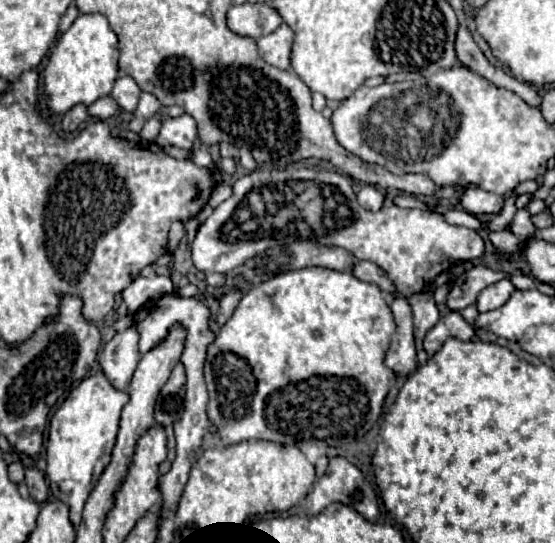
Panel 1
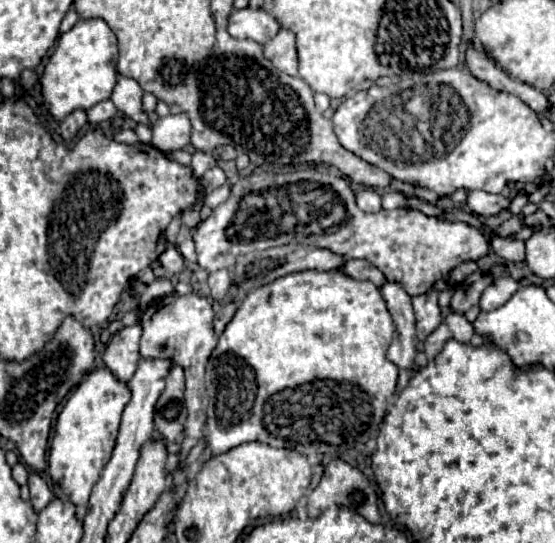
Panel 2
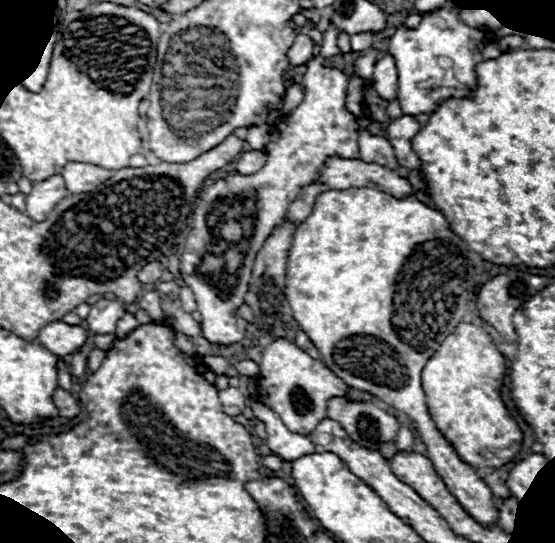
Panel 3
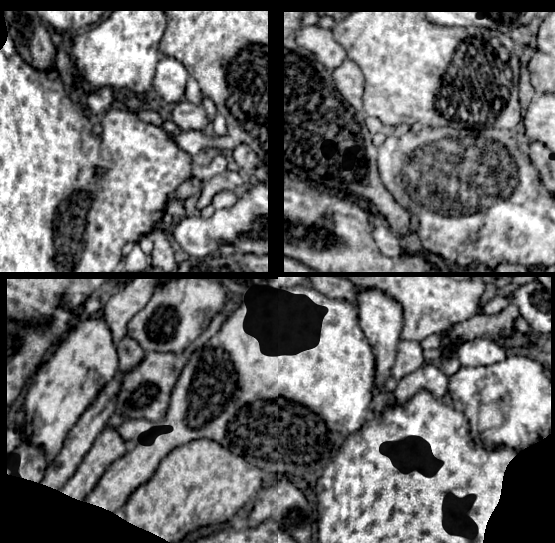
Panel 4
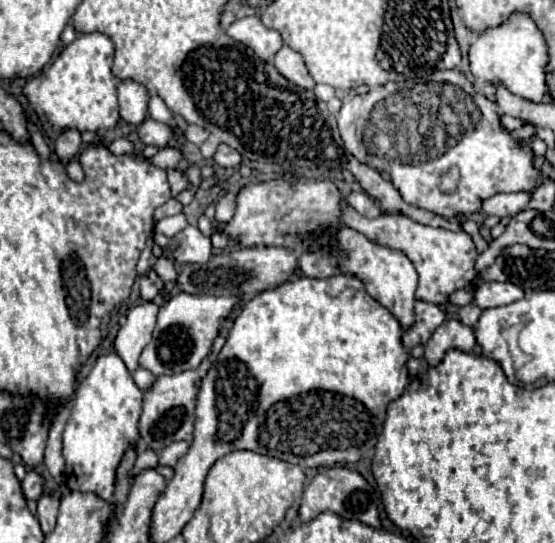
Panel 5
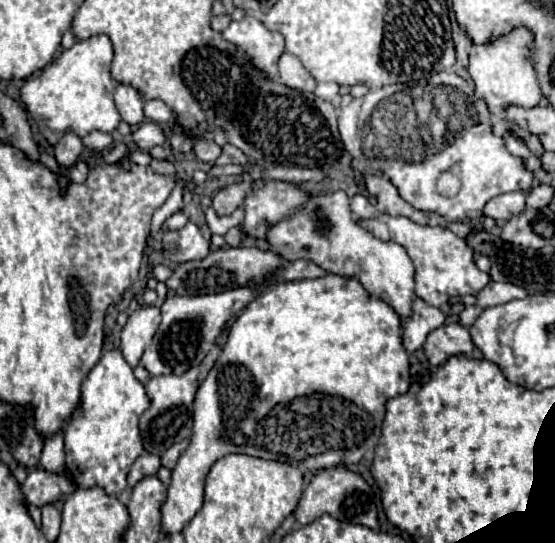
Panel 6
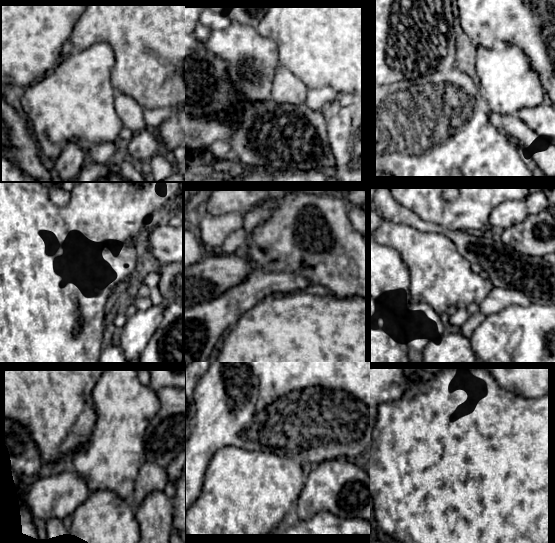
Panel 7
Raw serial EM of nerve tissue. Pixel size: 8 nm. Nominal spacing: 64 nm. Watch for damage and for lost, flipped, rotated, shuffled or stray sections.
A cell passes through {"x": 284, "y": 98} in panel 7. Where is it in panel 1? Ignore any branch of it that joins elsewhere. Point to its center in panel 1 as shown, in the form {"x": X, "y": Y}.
{"x": 277, "y": 49}

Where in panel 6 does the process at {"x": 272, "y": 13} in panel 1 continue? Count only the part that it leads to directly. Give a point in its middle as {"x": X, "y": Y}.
{"x": 263, "y": 49}

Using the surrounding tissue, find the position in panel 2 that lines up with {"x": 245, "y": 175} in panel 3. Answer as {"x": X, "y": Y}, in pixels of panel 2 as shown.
{"x": 353, "y": 203}

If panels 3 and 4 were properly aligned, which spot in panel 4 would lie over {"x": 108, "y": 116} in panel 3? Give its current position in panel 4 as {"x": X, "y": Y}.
{"x": 411, "y": 91}

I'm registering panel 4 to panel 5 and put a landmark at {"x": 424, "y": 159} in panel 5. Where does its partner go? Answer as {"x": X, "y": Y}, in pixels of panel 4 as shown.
{"x": 454, "y": 211}

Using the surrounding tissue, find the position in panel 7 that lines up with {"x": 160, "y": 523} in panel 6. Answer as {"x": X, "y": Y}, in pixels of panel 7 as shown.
{"x": 164, "y": 531}

